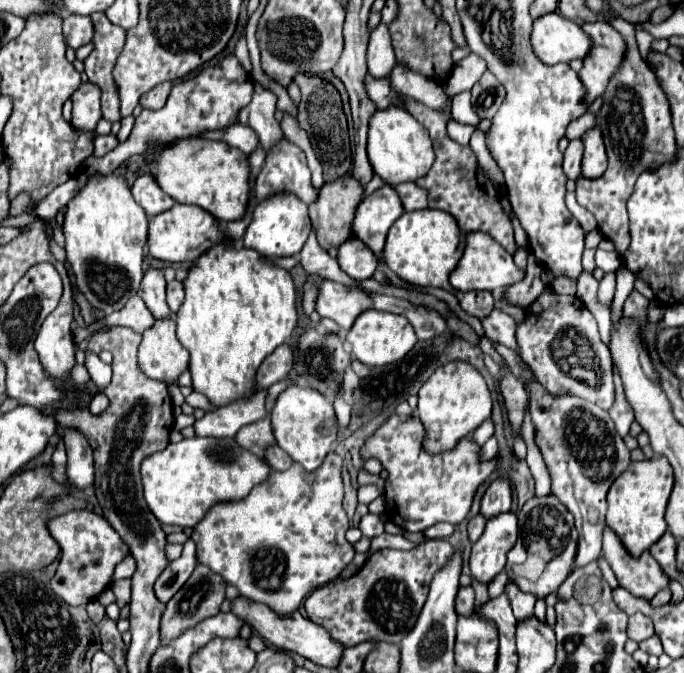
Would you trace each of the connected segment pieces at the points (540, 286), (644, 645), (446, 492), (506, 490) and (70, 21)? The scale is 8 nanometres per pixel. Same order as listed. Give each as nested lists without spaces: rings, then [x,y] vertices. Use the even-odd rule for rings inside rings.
[[[532,252],[528,254],[528,268],[526,268],[526,276],[520,280],[520,282],[516,282],[516,284],[512,284],[508,290],[506,290],[506,294],[504,294],[504,298],[510,302],[510,304],[514,304],[514,306],[524,306],[524,304],[532,304],[532,300],[536,300],[536,296],[540,296],[540,292],[544,290],[544,282],[542,282],[542,270],[544,270],[544,266],[532,256]]]
[[[654,634],[654,636],[646,638],[646,640],[642,640],[642,642],[640,642],[640,650],[648,652],[648,654],[654,654],[654,656],[660,656],[660,654],[662,654],[662,644],[660,644],[660,638]]]
[[[392,414],[360,448],[360,456],[364,460],[376,458],[388,472],[384,482],[386,516],[408,532],[424,532],[438,522],[462,522],[472,506],[476,488],[496,468],[496,460],[480,462],[480,446],[474,444],[472,438],[460,440],[452,452],[444,452],[440,456],[428,456],[422,450],[422,438],[424,426],[418,414],[408,418]]]
[[[498,476],[486,488],[486,492],[482,496],[480,512],[486,518],[492,518],[492,516],[496,516],[500,512],[508,512],[510,510],[510,504],[512,504],[512,488],[508,484],[508,478]]]
[[[66,16],[64,18],[64,38],[70,48],[80,48],[88,44],[94,36],[94,24],[88,16]]]

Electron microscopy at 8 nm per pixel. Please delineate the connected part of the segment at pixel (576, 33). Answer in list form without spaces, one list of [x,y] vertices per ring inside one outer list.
[[[558,12],[538,16],[532,24],[530,44],[544,64],[570,62],[574,58],[584,58],[592,42],[584,36],[582,28]]]

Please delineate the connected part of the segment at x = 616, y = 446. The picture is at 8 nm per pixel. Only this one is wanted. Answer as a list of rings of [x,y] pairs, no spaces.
[[[530,368],[522,370],[530,392],[530,418],[534,424],[534,442],[540,448],[552,478],[552,496],[556,496],[572,514],[580,534],[574,568],[580,568],[602,552],[602,532],[606,516],[606,494],[612,482],[630,466],[630,450],[614,428],[610,414],[578,396],[550,394]]]

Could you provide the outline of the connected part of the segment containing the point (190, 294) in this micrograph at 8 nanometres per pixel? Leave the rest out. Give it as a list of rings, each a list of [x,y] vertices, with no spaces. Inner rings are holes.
[[[222,240],[194,260],[184,278],[184,302],[176,312],[178,340],[190,352],[190,374],[194,390],[202,392],[216,406],[230,404],[238,396],[254,394],[254,376],[262,360],[284,344],[296,328],[296,288],[288,270],[262,258],[256,250]]]

